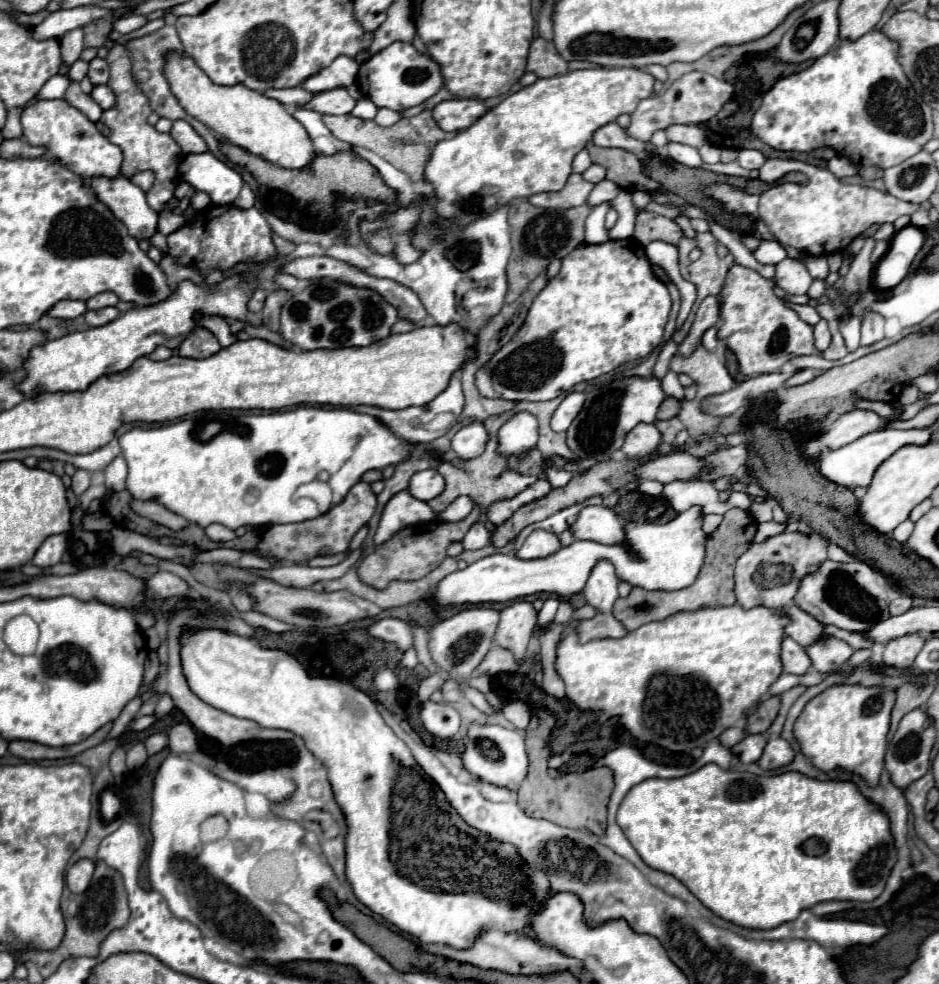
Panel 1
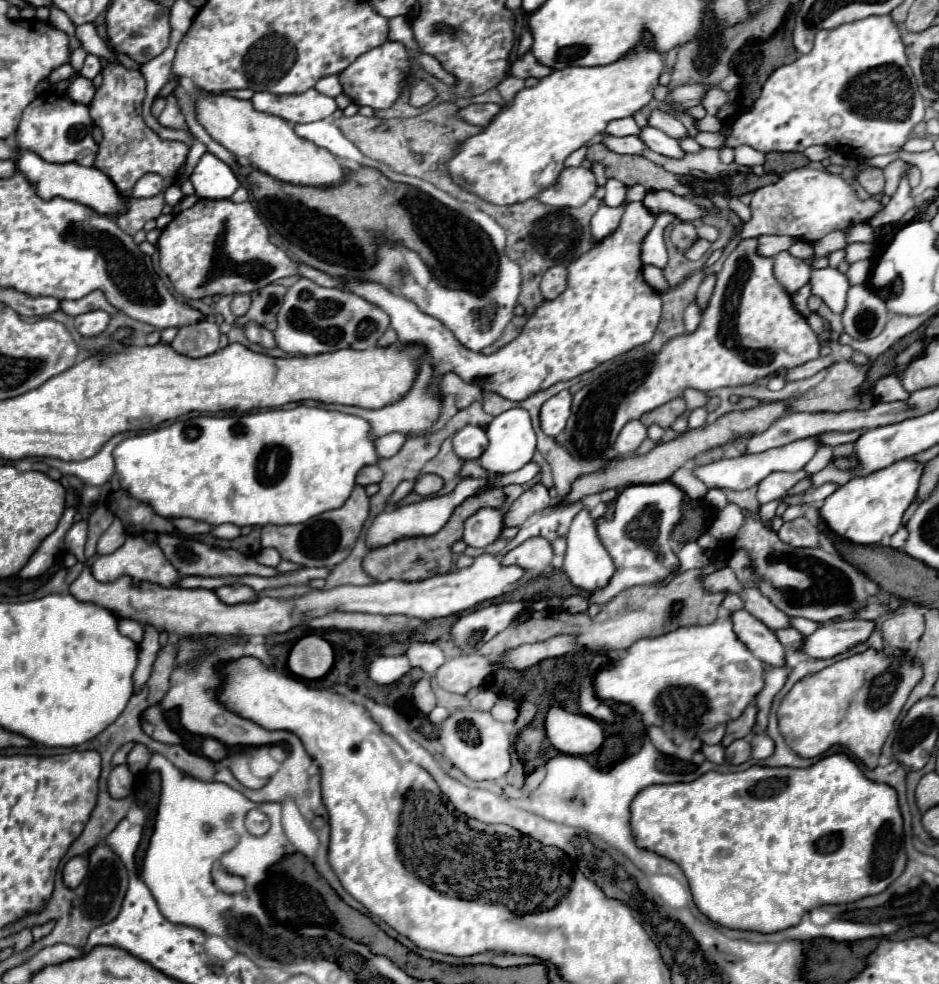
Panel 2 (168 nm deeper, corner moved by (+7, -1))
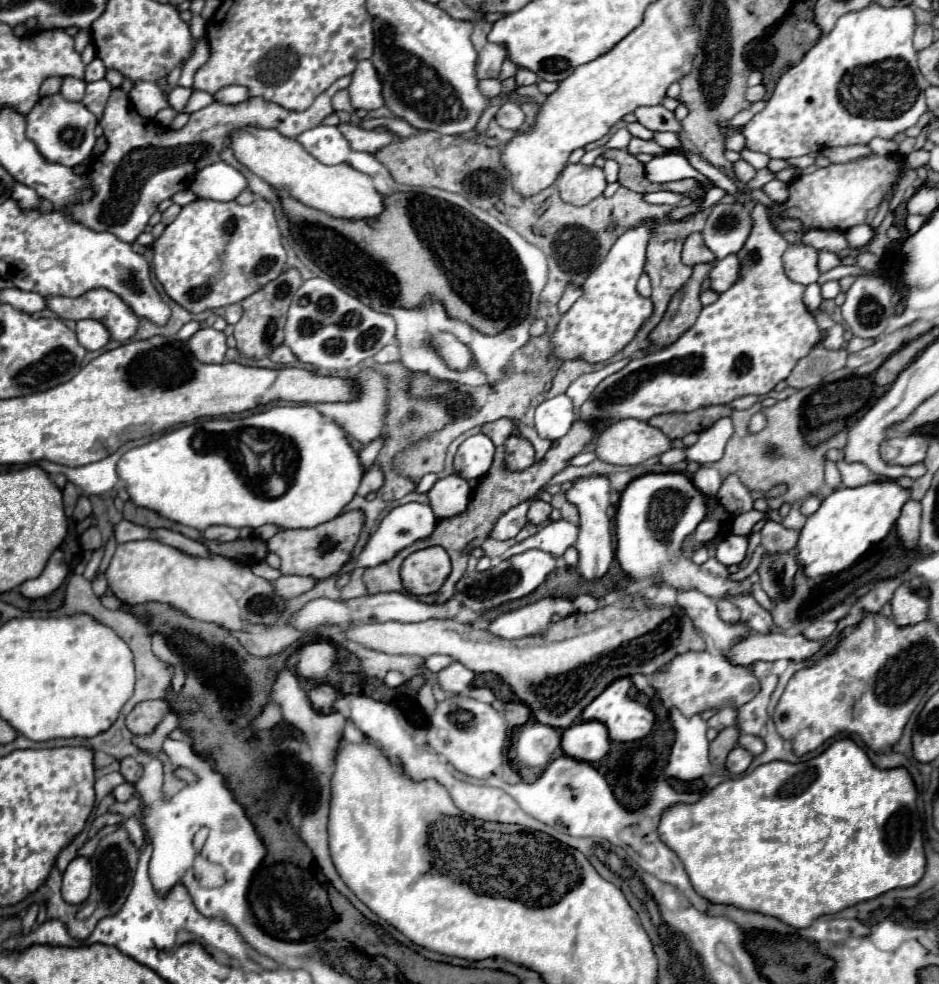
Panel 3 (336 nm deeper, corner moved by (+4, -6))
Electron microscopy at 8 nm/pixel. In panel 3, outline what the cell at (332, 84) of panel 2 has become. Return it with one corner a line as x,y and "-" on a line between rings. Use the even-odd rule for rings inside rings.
339,90
335,96
333,96
333,108
335,110
345,110
345,112
355,112
355,108
351,106
351,100
349,100
349,94
347,90

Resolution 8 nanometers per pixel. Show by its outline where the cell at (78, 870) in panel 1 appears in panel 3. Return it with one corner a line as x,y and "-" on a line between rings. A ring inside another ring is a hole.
77,856
65,870
63,874
63,886
61,894
65,902
69,904
81,904
91,890
91,880
93,880
93,870
87,858

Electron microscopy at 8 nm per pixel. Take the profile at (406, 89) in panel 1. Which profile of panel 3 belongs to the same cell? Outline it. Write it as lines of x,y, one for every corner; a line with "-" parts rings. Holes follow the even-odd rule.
361,60
357,64
347,92
355,110
377,110
385,104
381,94
381,80
377,78
377,70
371,60

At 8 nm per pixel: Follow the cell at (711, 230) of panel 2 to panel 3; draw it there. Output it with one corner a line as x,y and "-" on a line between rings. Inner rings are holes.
715,204
703,228
707,248
717,260
735,254
743,248
751,230
751,212
745,204

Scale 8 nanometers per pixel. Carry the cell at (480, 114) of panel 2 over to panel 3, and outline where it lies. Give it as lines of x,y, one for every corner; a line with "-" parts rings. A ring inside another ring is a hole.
505,102
499,112
495,114
495,120
501,128
507,128
507,130
519,130
523,126
523,112
517,104
513,102

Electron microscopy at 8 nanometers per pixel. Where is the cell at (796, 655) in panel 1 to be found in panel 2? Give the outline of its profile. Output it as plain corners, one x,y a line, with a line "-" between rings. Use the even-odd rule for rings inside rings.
734,611
730,613
730,619
734,623
736,637
766,665
784,665
784,647
778,639
772,637
772,631
768,631
762,621
758,621
748,611

